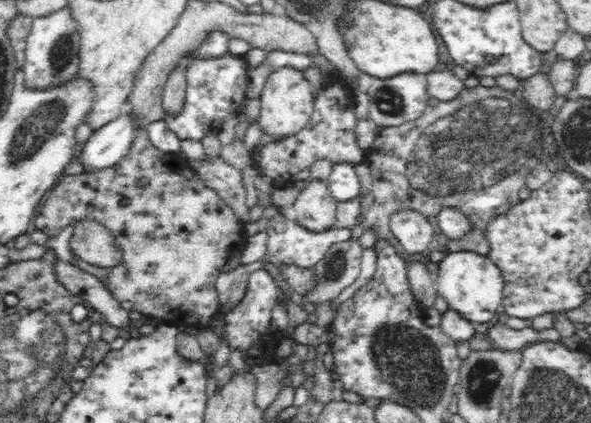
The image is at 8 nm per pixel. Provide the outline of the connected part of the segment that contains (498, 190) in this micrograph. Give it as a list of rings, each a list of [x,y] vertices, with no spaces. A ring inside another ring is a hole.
[[[475,86],[473,88],[465,88],[455,99],[451,99],[449,101],[441,101],[437,98],[430,98],[428,100],[428,105],[425,108],[425,111],[414,120],[409,120],[403,122],[401,125],[394,126],[378,126],[376,127],[376,138],[374,139],[374,143],[371,148],[367,148],[364,150],[364,157],[361,163],[364,163],[368,170],[370,171],[370,176],[372,177],[372,181],[370,183],[371,189],[369,189],[369,193],[363,197],[363,201],[360,201],[360,213],[361,217],[359,217],[358,221],[361,223],[361,227],[367,231],[372,231],[375,235],[377,235],[377,239],[385,239],[387,240],[393,247],[394,250],[405,260],[407,263],[423,263],[426,264],[429,262],[429,251],[421,252],[421,253],[407,253],[402,247],[397,238],[391,233],[388,221],[389,216],[392,213],[400,212],[403,210],[420,210],[426,216],[427,219],[435,226],[435,235],[433,238],[433,242],[431,244],[431,249],[437,249],[438,251],[443,252],[444,254],[448,254],[452,251],[473,251],[477,252],[481,255],[488,255],[488,251],[490,250],[490,245],[482,235],[482,231],[484,230],[484,225],[497,214],[502,214],[508,207],[511,207],[514,203],[517,203],[520,200],[519,192],[522,187],[524,187],[526,183],[526,173],[538,162],[545,163],[549,168],[558,168],[558,157],[556,156],[556,152],[558,147],[555,143],[553,133],[551,133],[551,123],[553,123],[554,117],[550,115],[548,112],[543,111],[543,116],[539,116],[540,123],[538,128],[541,128],[539,133],[543,135],[542,139],[537,139],[537,123],[533,123],[533,115],[535,113],[531,113],[529,115],[529,111],[527,109],[531,109],[531,107],[522,99],[520,95],[514,95],[513,92],[509,92],[508,90],[504,90],[499,86],[493,87],[483,87],[483,86]],[[447,206],[455,207],[459,209],[461,213],[469,218],[471,224],[473,224],[473,231],[469,231],[467,235],[463,235],[463,239],[451,239],[447,237],[441,229],[438,227],[437,223],[437,214],[441,209],[445,209]]]

